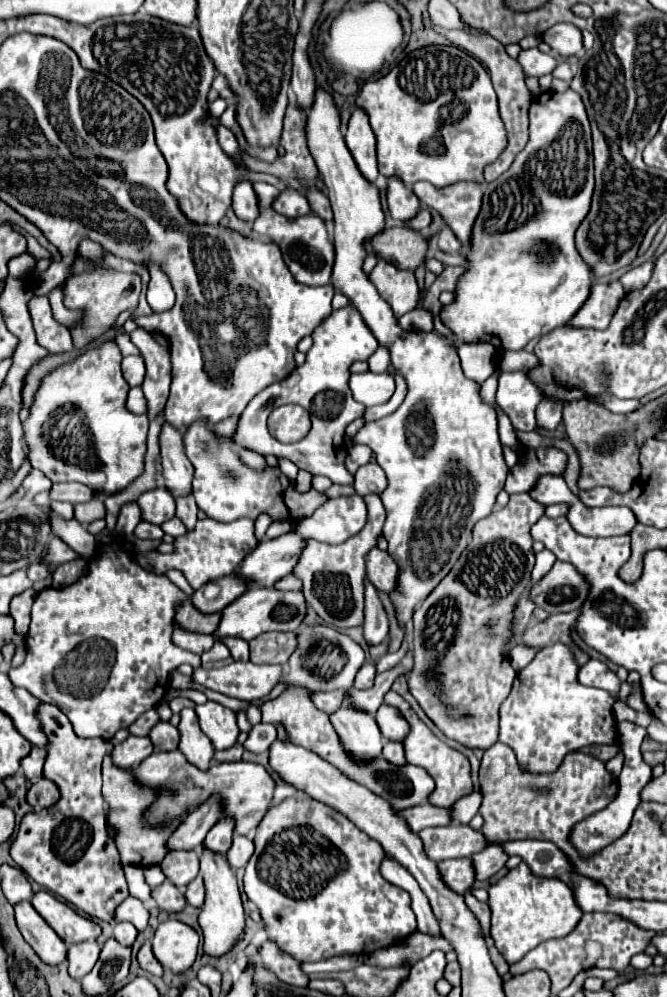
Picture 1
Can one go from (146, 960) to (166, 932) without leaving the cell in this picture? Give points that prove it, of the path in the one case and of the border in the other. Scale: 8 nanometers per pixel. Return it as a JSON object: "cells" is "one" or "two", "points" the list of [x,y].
{"cells":"two","points":[[150,941],[152,943],[152,950],[154,956],[157,958],[157,961],[159,961],[159,963],[162,965],[162,968],[165,971]]}

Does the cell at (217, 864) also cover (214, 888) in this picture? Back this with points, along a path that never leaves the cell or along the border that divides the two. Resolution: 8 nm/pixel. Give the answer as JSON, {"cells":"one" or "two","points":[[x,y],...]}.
{"cells":"one","points":[[221,875]]}

